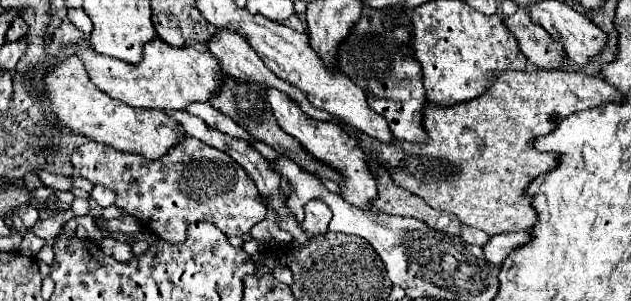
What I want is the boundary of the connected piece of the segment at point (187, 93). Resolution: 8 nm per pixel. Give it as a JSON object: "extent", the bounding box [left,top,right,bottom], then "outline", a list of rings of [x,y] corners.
{"extent":[77,39,225,111],"outline":[[[153,39],[143,49],[143,61],[139,65],[127,65],[123,61],[95,53],[91,47],[77,53],[89,71],[91,81],[109,97],[139,109],[159,111],[185,111],[189,103],[209,101],[221,91],[225,73],[219,61],[211,53],[201,53],[191,47],[171,47],[161,39]]]}

